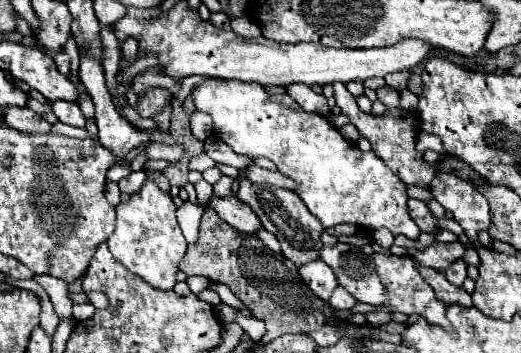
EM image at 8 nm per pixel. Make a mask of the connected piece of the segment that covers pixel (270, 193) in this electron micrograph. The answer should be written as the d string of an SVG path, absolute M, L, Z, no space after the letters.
M243 173L239 175L239 191L237 191L237 197L247 203L261 221L271 221L275 223L275 227L279 227L279 233L273 233L279 243L281 243L281 251L287 259L291 259L295 265L301 265L305 261L313 261L317 259L317 249L323 247L319 235L323 233L323 227L319 223L317 217L309 215L309 209L303 205L303 201L299 199L297 193L289 191L289 189L279 189L279 187L273 187L273 185L255 185L251 181L247 181L243 177Z

